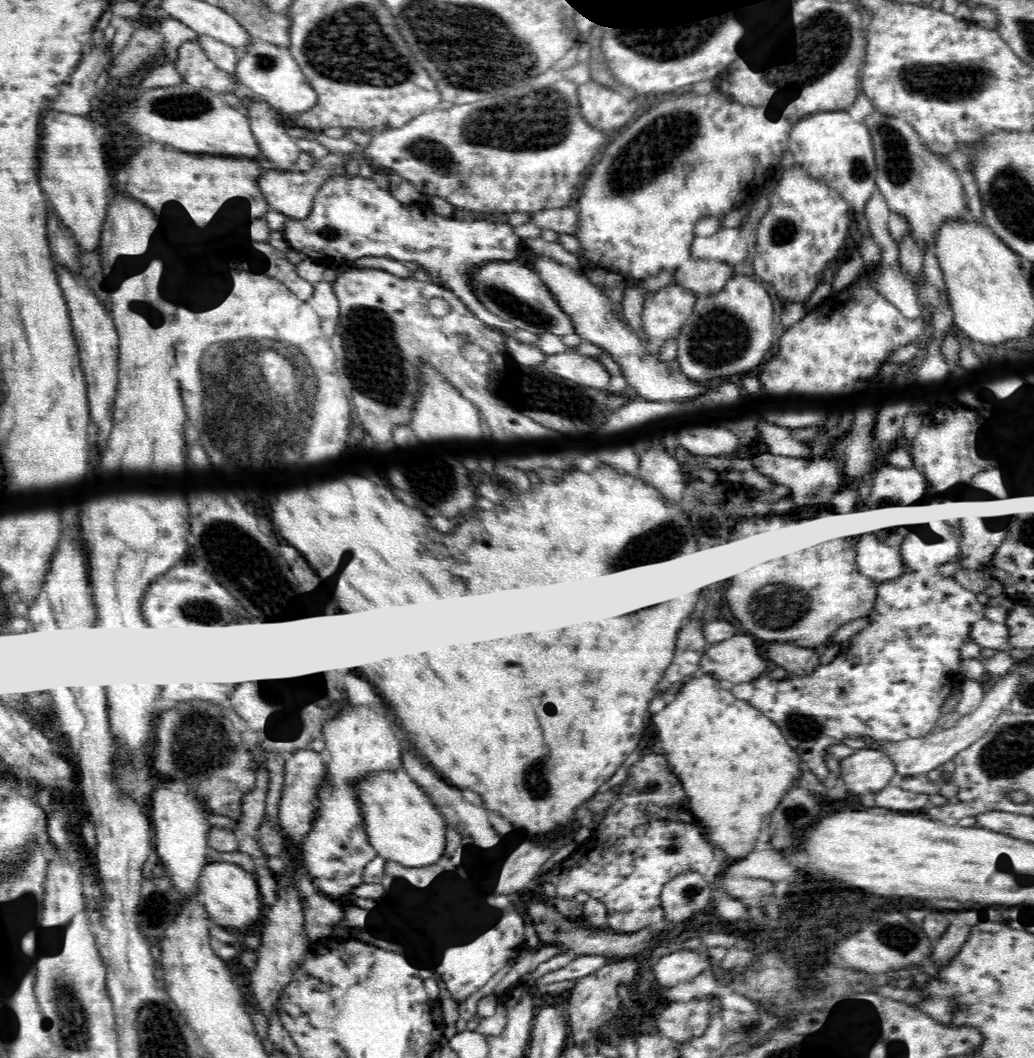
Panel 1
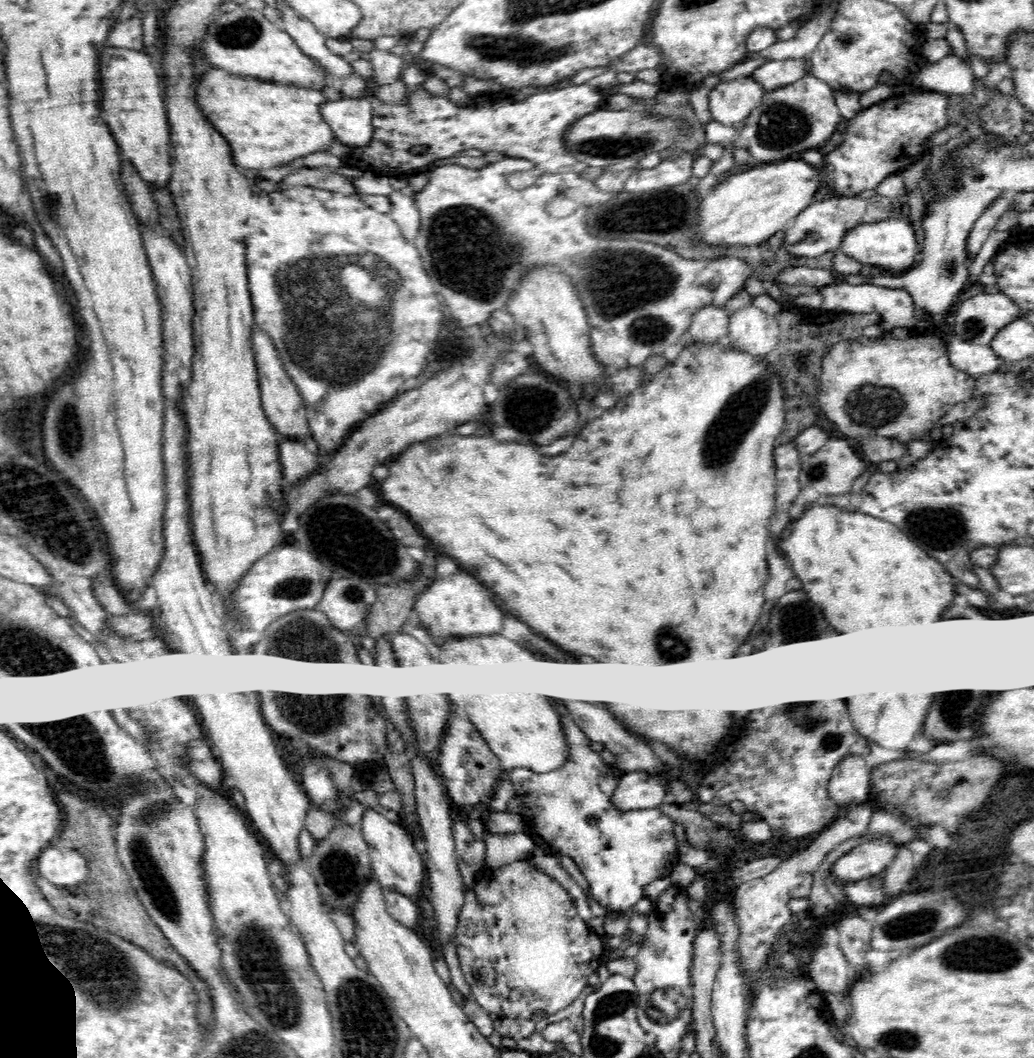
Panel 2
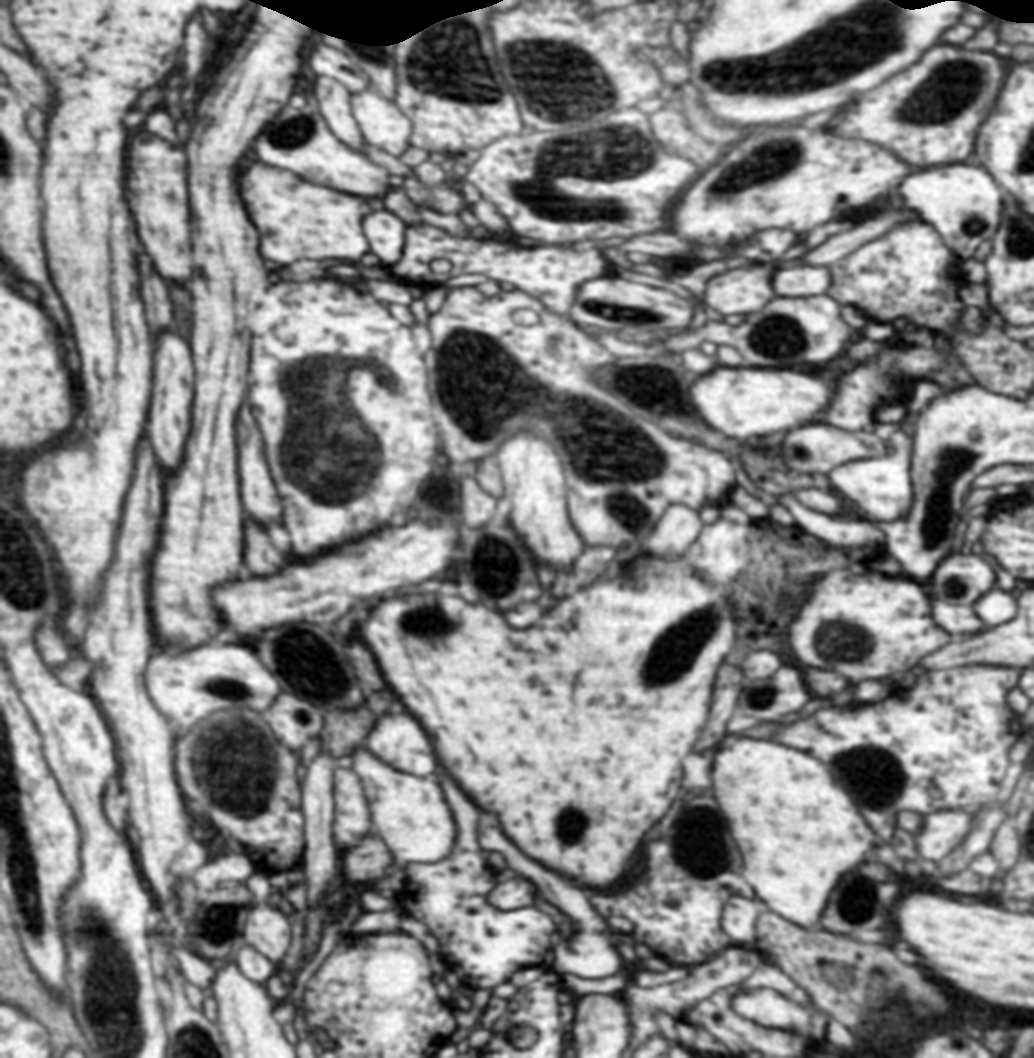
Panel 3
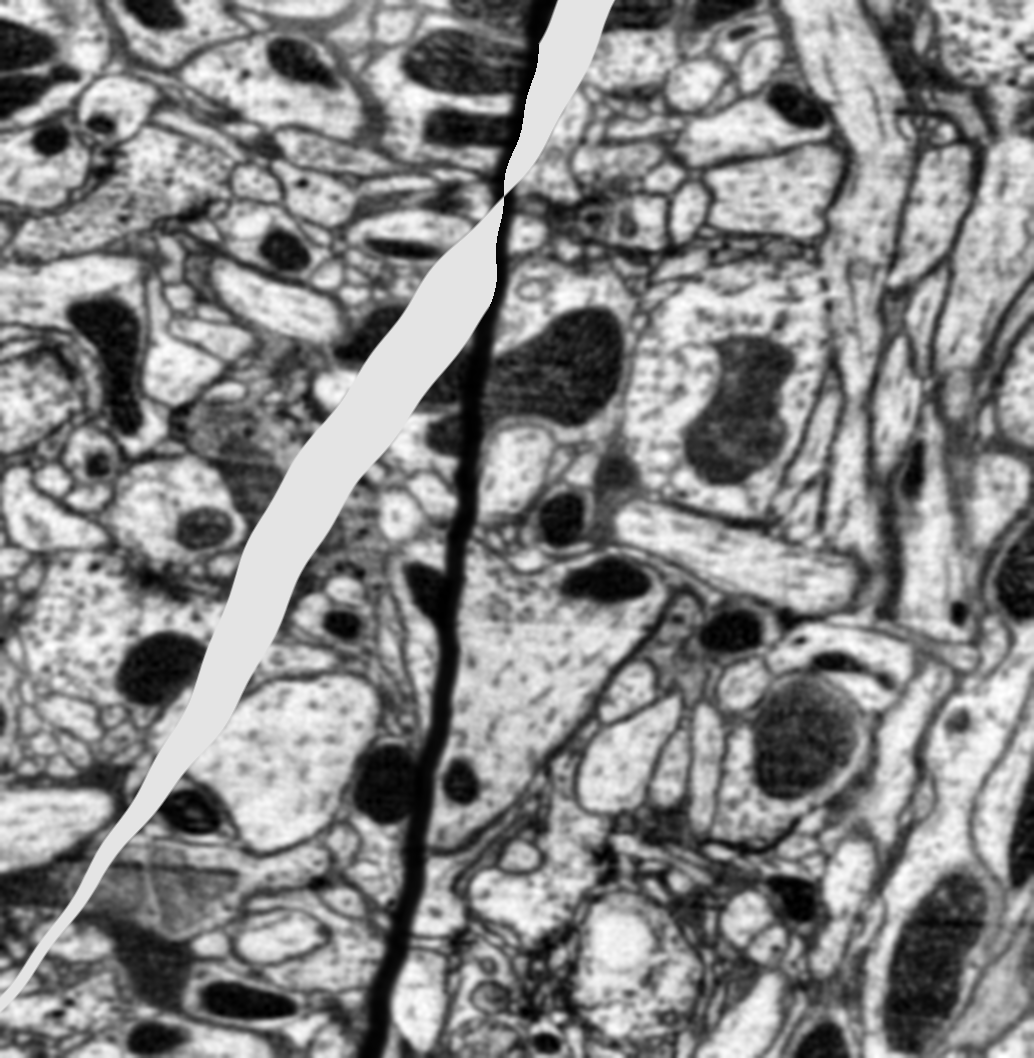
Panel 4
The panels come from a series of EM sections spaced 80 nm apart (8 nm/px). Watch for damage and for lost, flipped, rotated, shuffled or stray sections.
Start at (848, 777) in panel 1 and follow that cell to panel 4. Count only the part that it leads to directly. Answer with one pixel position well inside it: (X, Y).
(81, 720)

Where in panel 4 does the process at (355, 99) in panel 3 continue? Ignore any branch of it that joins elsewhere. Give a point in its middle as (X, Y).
(689, 87)

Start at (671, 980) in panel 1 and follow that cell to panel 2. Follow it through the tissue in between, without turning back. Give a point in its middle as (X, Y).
(863, 861)

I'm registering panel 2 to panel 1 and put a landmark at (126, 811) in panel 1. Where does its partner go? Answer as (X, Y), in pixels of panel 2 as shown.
(269, 778)

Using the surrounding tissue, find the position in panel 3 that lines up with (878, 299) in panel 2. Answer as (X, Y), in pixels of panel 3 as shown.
(861, 537)

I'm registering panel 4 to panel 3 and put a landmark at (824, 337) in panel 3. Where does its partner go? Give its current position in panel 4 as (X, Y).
(235, 238)

